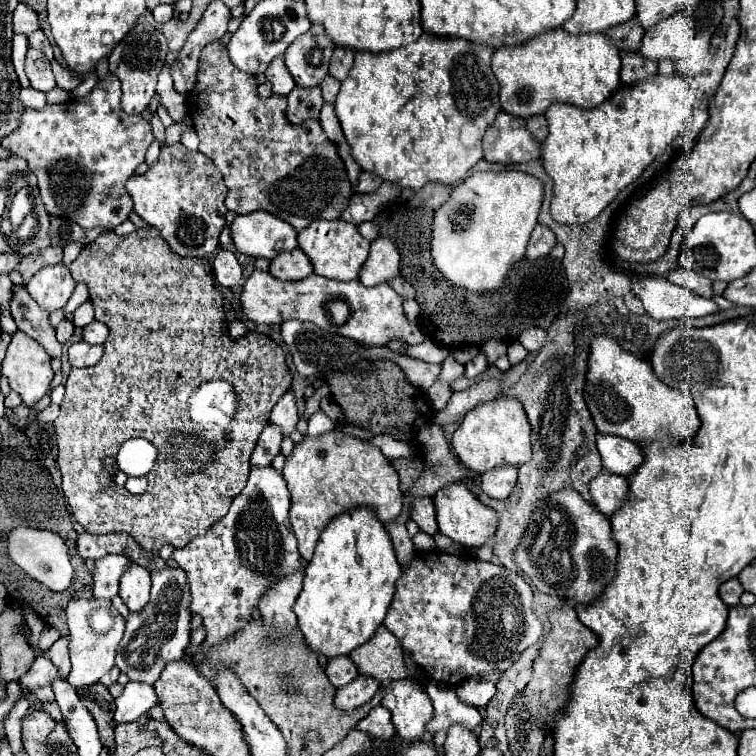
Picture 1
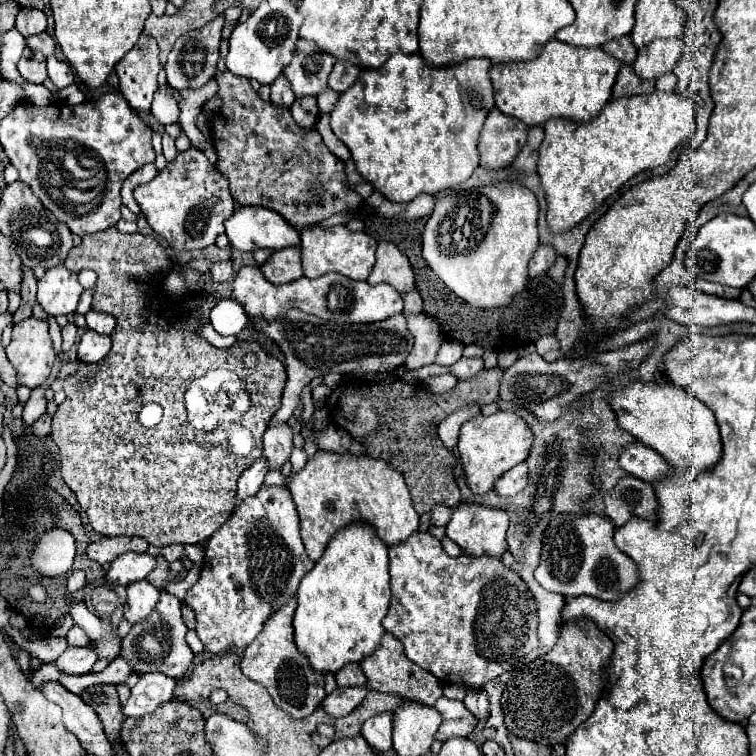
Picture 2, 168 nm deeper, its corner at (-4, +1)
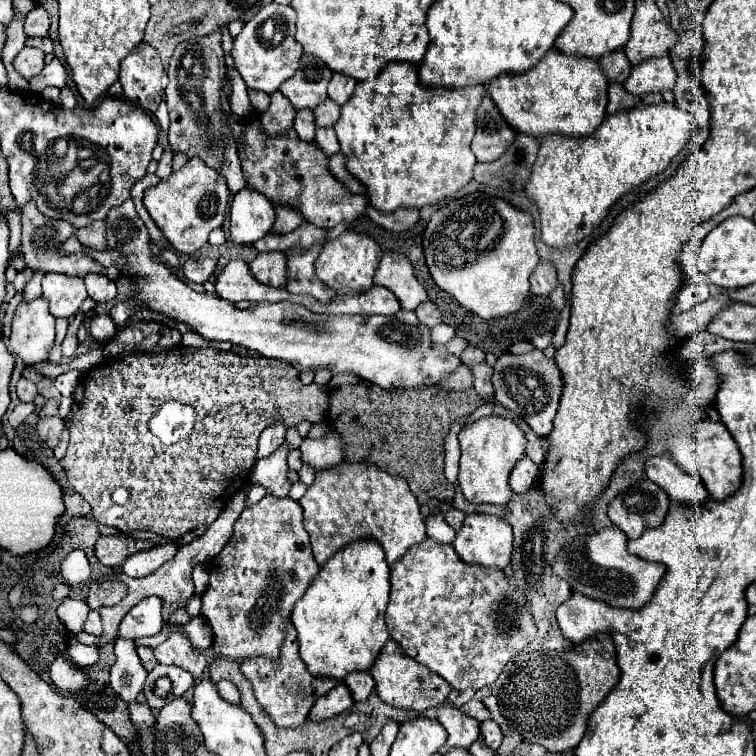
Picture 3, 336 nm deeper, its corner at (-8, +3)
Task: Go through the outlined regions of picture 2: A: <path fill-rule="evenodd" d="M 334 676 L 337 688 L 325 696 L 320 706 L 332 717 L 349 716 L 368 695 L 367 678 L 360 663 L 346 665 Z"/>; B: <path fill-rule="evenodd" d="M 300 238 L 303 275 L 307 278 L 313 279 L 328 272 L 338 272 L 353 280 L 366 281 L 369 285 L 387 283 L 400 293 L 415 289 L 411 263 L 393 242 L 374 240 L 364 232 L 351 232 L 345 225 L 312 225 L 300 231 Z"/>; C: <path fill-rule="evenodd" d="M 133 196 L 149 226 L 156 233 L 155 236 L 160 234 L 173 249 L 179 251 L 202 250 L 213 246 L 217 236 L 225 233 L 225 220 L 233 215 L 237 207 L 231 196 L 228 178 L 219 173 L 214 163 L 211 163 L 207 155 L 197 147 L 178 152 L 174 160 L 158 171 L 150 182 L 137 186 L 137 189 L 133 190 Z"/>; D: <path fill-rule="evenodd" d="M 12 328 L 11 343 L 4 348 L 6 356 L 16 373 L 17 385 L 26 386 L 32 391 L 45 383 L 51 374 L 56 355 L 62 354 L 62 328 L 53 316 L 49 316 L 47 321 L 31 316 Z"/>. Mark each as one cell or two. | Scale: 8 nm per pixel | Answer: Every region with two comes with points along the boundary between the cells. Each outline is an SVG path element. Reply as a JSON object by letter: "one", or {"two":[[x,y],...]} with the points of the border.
{"A":{"two":[[366,685],[351,686],[337,687]]},"B":{"two":[[378,241],[374,254],[375,261],[366,277],[366,281]]},"C":"one","D":{"two":[[47,320],[47,330],[53,351],[56,354]]}}

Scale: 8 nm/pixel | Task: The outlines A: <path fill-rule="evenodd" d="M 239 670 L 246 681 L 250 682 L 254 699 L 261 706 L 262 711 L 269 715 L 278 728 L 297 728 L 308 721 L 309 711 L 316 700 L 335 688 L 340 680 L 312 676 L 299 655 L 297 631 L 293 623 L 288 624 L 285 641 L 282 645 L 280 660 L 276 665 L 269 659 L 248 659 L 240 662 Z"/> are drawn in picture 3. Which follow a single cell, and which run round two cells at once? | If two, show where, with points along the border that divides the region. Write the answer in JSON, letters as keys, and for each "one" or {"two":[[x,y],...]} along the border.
{"A":"one"}

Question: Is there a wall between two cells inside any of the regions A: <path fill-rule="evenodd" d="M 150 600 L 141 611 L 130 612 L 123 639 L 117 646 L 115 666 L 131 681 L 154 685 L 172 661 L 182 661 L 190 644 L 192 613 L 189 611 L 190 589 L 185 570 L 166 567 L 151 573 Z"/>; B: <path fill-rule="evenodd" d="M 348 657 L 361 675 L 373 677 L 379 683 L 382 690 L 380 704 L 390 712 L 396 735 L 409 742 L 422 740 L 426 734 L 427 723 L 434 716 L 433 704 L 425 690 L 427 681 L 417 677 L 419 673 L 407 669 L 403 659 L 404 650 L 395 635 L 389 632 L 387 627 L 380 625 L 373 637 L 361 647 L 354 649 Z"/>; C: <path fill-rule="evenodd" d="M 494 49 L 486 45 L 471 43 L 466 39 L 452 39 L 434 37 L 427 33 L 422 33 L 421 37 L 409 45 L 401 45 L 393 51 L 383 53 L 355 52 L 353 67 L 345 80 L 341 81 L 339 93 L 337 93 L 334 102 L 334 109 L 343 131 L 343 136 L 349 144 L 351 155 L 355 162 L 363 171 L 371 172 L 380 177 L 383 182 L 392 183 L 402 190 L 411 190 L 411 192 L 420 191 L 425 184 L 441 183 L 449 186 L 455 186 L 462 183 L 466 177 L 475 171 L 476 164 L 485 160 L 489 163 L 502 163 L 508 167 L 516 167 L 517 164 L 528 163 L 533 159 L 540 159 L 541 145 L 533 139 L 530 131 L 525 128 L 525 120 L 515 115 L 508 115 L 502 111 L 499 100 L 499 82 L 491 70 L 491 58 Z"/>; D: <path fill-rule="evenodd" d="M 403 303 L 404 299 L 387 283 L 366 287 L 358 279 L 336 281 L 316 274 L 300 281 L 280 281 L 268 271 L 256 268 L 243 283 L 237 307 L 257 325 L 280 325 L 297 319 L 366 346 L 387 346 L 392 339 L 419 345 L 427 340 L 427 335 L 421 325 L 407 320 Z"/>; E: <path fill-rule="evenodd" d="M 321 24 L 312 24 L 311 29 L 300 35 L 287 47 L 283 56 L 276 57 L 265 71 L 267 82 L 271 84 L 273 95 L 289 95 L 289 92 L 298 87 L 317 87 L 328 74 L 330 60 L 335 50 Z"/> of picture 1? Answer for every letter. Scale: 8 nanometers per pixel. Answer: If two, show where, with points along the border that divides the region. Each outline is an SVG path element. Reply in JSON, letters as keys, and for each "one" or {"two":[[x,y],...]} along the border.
{"A":"one","B":{"two":[[380,686],[391,680],[407,679],[415,681],[424,688]]},"C":{"two":[[501,111],[483,133],[481,139],[483,159]]},"D":"one","E":{"two":[[283,56],[282,61],[296,85]]}}

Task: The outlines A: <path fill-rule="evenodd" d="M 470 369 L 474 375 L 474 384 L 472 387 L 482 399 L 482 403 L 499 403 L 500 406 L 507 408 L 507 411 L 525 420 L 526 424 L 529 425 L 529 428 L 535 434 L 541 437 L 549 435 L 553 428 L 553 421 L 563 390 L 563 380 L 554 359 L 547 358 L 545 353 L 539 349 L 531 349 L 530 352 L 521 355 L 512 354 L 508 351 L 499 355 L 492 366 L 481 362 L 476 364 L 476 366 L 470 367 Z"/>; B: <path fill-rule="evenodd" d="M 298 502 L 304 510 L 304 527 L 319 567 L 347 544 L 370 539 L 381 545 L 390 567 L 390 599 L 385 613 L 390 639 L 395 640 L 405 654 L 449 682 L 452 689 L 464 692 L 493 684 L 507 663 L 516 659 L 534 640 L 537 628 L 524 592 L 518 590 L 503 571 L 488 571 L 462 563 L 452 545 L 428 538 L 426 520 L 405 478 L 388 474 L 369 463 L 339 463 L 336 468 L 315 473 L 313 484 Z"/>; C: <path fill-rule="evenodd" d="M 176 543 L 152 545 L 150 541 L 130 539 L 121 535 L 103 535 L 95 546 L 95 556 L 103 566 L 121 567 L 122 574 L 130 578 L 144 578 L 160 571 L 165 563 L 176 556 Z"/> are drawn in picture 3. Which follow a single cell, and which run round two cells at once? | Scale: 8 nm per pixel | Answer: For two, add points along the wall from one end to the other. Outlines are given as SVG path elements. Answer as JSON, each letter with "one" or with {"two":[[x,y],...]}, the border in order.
{"A":{"two":[[492,366],[490,380],[496,402]]},"B":{"two":[[427,537],[420,543],[412,546],[389,566]]},"C":{"two":[[153,545],[131,554],[121,567]]}}

